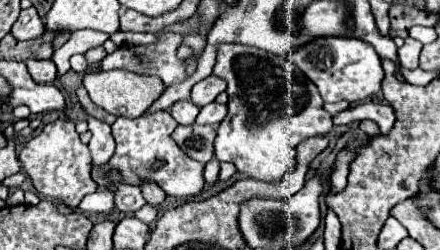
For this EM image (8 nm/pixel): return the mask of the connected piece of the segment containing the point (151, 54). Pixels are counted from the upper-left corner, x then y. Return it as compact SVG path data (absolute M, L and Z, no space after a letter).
M166 31L158 35L154 45L130 45L120 47L112 55L102 59L102 69L124 69L142 75L156 75L164 81L164 85L172 85L184 81L188 77L184 69L184 61L176 57L176 49L180 45L180 35Z

